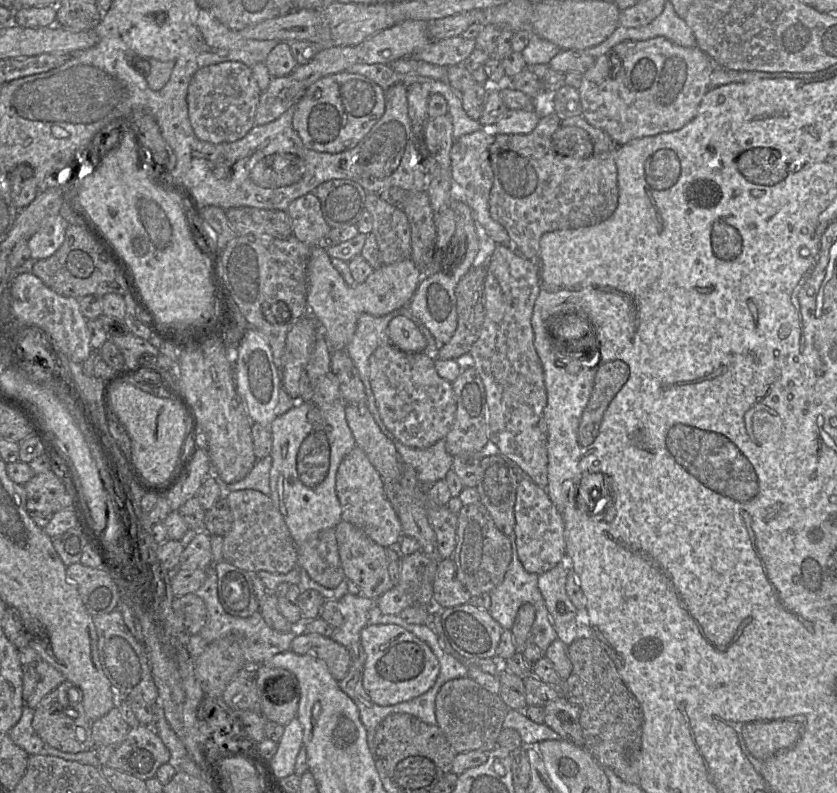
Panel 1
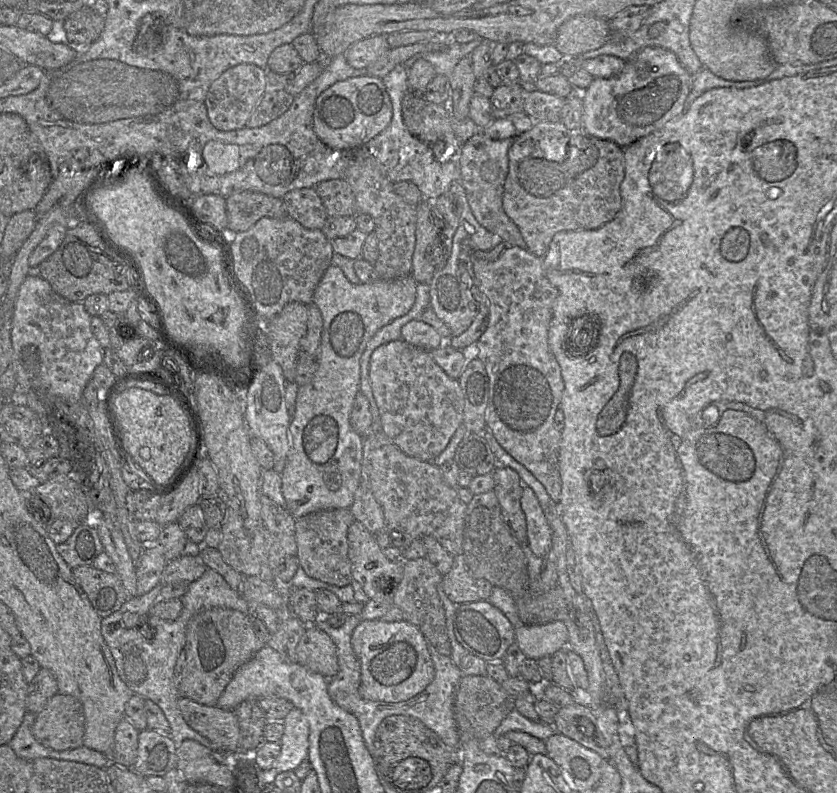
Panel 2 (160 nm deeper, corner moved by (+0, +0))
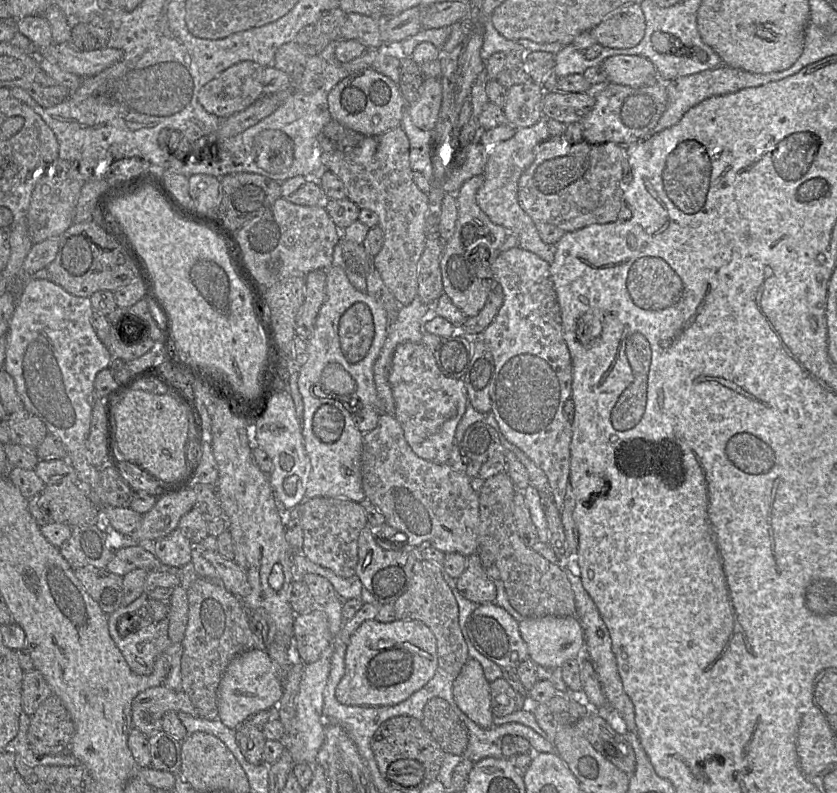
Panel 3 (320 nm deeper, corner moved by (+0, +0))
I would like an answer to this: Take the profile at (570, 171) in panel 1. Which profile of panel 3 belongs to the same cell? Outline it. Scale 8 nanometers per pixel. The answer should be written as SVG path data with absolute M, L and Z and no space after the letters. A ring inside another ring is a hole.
M564 135L554 136L536 147L533 162L519 178L518 202L533 220L542 241L554 246L567 232L576 231L591 224L605 224L618 220L628 173L626 147L614 142L591 144L586 140L571 144Z

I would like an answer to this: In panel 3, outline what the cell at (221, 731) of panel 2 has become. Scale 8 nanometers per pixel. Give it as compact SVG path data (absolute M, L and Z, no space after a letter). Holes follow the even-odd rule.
M163 685L139 693L132 701L132 724L150 737L162 730L162 717L168 711L184 712L198 716L197 708L183 690L173 690Z

